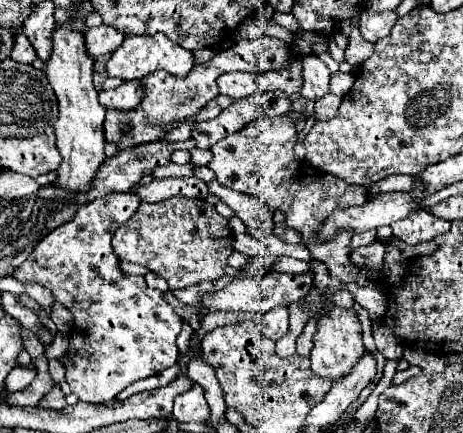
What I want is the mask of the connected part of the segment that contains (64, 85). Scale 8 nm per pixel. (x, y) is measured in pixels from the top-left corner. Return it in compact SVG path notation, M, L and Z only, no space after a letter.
M55 27L51 37L53 51L45 65L45 75L57 95L59 103L59 119L53 125L57 137L57 149L61 151L61 165L53 179L53 185L75 191L87 193L91 189L91 181L95 173L103 165L105 157L105 137L103 137L103 121L105 121L105 107L99 103L97 91L93 87L93 59L85 49L85 35L75 33L67 27Z

